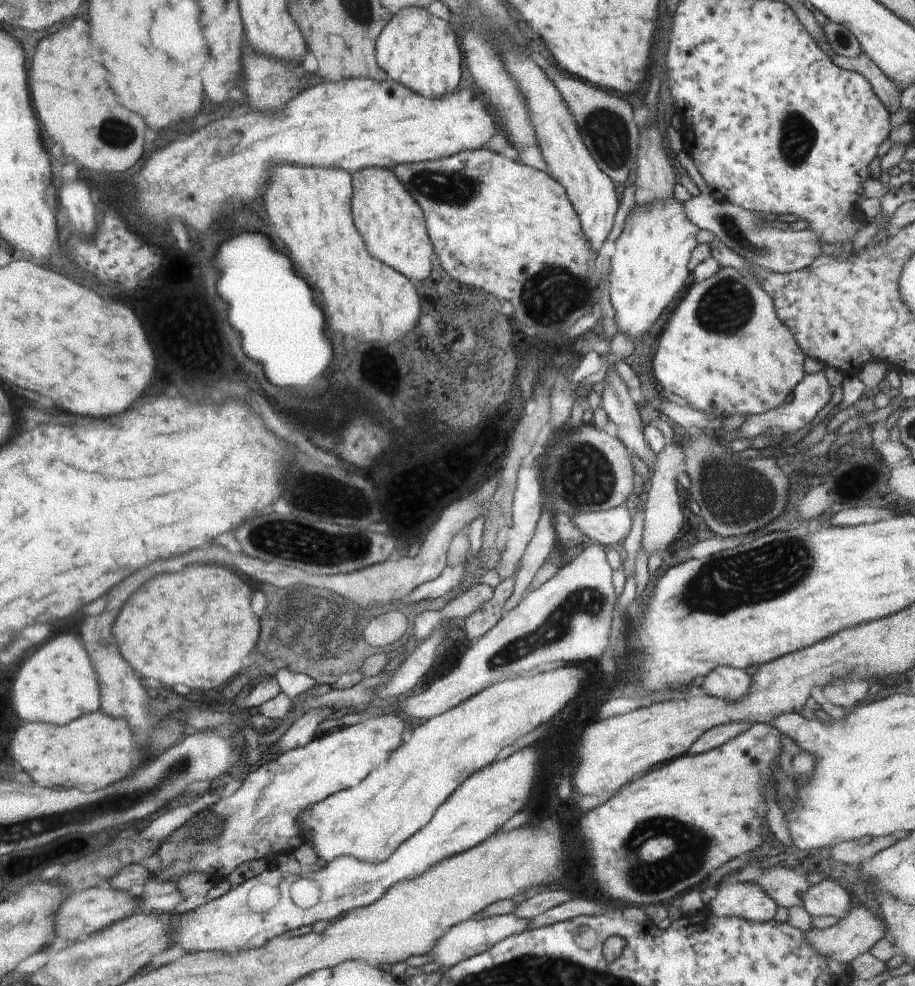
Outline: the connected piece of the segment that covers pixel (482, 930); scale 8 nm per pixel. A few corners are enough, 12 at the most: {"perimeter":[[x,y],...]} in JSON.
{"perimeter":[[514,913],[455,924],[430,952],[451,967],[529,928]]}

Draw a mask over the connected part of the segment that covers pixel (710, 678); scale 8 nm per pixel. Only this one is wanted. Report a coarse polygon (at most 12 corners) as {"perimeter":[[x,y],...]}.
{"perimeter":[[716,667],[698,693],[735,701],[747,694],[744,669]]}

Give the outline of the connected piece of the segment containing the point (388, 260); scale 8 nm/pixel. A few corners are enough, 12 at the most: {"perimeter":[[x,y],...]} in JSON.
{"perimeter":[[386,167],[352,174],[367,251],[410,280],[434,253],[423,210]]}

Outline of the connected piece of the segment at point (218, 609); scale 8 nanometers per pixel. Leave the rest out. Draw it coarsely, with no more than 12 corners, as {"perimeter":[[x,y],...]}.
{"perimeter":[[192,564],[132,594],[116,644],[168,686],[218,688],[256,646],[252,588]]}

